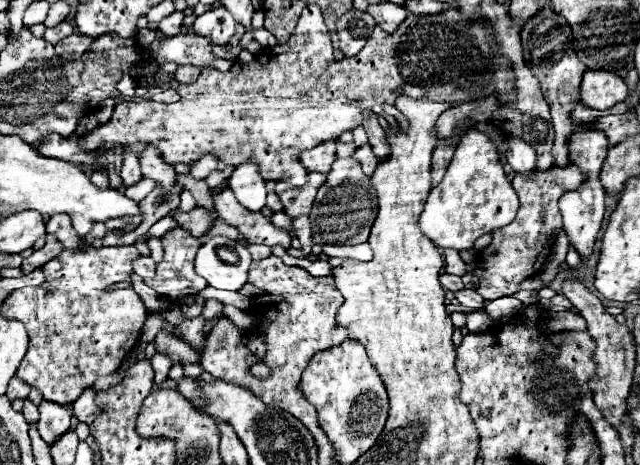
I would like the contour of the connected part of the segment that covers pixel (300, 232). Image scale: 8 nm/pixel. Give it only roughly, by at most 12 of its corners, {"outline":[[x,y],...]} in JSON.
{"outline":[[308,216],[294,222],[296,238],[302,244],[302,254],[312,250],[312,224]]}

